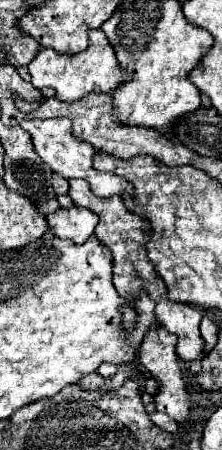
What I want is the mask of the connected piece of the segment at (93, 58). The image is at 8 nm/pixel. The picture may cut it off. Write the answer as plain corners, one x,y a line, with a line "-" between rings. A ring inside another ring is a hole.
95,28
89,32
89,46
83,52
77,54
59,54
53,48
39,48
37,56
29,62
29,74
31,74
31,84
35,88
51,86
57,90
57,98
63,98
65,102
79,100
87,96
89,92
113,92
123,80
125,72
117,62
115,50
111,48
105,32
101,28

